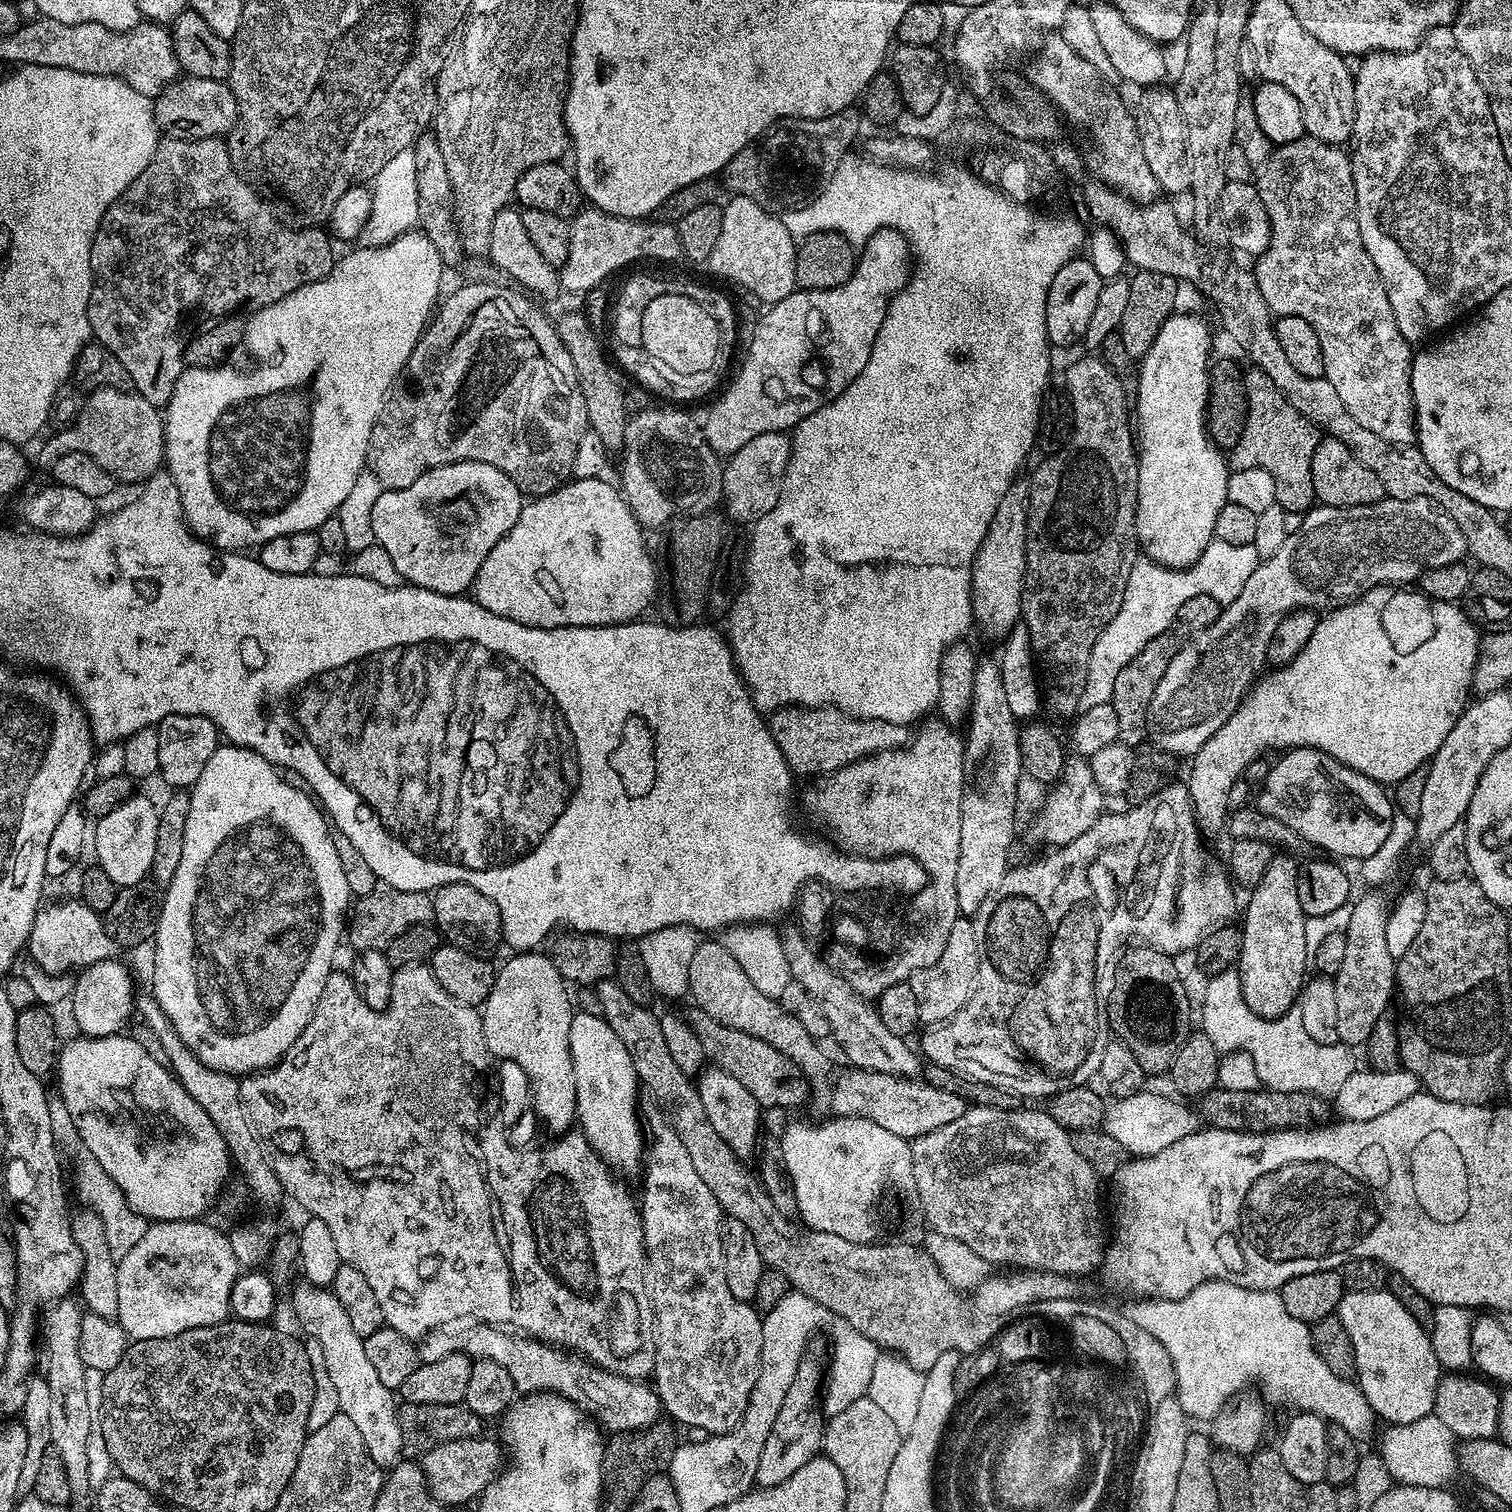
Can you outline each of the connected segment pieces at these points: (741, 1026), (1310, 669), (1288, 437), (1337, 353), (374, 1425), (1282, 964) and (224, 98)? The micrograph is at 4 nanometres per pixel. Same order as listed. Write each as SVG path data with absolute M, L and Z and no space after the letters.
M716 938L701 939L690 958L688 991L691 999L696 999L693 1000L695 1007L710 1014L710 1018L718 1018L722 1026L730 1026L742 1034L754 1034L754 1038L762 1038L762 1042L770 1042L774 1050L786 1054L786 1058L808 1077L811 1099L828 1104L829 1117L870 1118L878 1122L878 1126L890 1130L890 1134L898 1134L898 1138L909 1142L922 1134L930 1134L930 1130L938 1130L938 1126L946 1126L946 1122L954 1122L954 1118L962 1118L966 1101L948 1088L927 1084L924 1078L891 1076L851 1066L835 1068L831 1058L816 1045L819 1044L817 1037L808 1032L794 1014L785 1010L777 997L757 990L746 970L738 966L734 954L730 954L719 939L712 939Z
M1383 584L1362 594L1358 600L1352 600L1340 608L1325 611L1317 619L1314 634L1310 634L1310 642L1306 642L1304 649L1292 659L1291 664L1285 664L1272 670L1272 673L1269 671L1267 674L1261 675L1238 706L1238 710L1228 719L1226 726L1222 726L1222 730L1218 730L1218 734L1214 734L1214 738L1207 740L1202 746L1202 750L1198 750L1195 756L1191 757L1192 769L1188 772L1186 783L1192 799L1192 809L1196 812L1197 829L1205 837L1216 836L1219 832L1225 831L1226 821L1230 815L1228 807L1230 786L1238 783L1245 775L1250 762L1263 757L1268 752L1267 748L1280 748L1279 750L1317 748L1319 752L1330 754L1330 758L1350 766L1350 770L1375 780L1381 786L1395 786L1402 778L1406 778L1406 774L1414 774L1414 770L1425 767L1438 750L1438 746L1442 746L1442 742L1446 742L1446 734L1450 734L1450 730L1454 730L1454 722L1458 722L1458 718L1470 703L1472 679L1476 673L1476 664L1480 661L1480 641L1482 639L1481 633L1478 634L1476 631L1478 631L1477 625L1463 607L1457 606L1455 603L1447 604L1441 600L1431 600L1427 594L1412 586Z
M1252 366L1247 372L1250 373L1250 392L1252 392L1252 401L1248 406L1254 406L1256 432L1242 430L1238 442L1227 453L1228 467L1234 472L1255 468L1266 470L1266 474L1274 478L1277 504L1281 504L1285 512L1303 514L1317 503L1312 463L1314 452L1318 450L1318 442L1322 438L1321 429L1305 418L1284 397L1282 390L1261 368Z
M1307 134L1300 136L1294 142L1289 144L1282 144L1271 149L1272 157L1264 164L1264 169L1259 169L1258 179L1255 181L1256 189L1260 192L1262 202L1266 206L1266 212L1270 214L1270 230L1272 237L1268 243L1268 248L1255 261L1254 275L1258 282L1258 290L1262 290L1262 298L1266 298L1266 306L1277 317L1281 316L1297 316L1298 318L1306 318L1306 322L1310 322L1310 326L1314 326L1314 334L1318 334L1318 342L1322 342L1322 358L1324 359L1324 379L1330 382L1330 386L1334 386L1335 392L1338 393L1338 398L1342 398L1344 408L1354 418L1354 422L1358 422L1358 426L1366 426L1366 430L1370 430L1370 434L1378 434L1378 438L1382 438L1386 444L1399 444L1401 446L1408 446L1415 441L1416 438L1416 417L1412 407L1412 357L1414 355L1413 345L1402 336L1398 330L1398 322L1394 318L1394 310L1390 306L1390 298L1386 294L1386 286L1382 282L1382 278L1378 274L1378 270L1374 266L1374 262L1370 258L1370 254L1366 254L1366 246L1362 246L1362 234L1358 234L1358 218L1356 217L1356 191L1354 190L1354 170L1352 169L1352 157L1343 147L1335 144L1323 144L1318 138L1309 136Z
M300 1282L294 1288L291 1289L292 1308L304 1327L303 1335L322 1346L326 1374L330 1374L330 1382L334 1382L334 1390L338 1390L341 1413L350 1418L350 1422L354 1422L376 1465L382 1470L392 1469L404 1456L398 1400L393 1389L382 1386L378 1373L366 1358L364 1337L354 1331L354 1326L336 1295L328 1288L318 1288L307 1282Z
M1292 854L1273 855L1270 866L1266 866L1266 874L1262 874L1262 882L1258 882L1247 893L1248 905L1243 905L1242 950L1238 961L1240 985L1246 998L1246 1006L1254 1010L1254 1014L1272 1020L1276 1016L1286 1014L1300 999L1300 992L1310 972L1310 946L1306 942L1306 917L1302 910L1302 902L1298 902L1298 870L1300 864Z
M188 76L177 79L175 83L164 89L152 105L152 112L158 114L160 122L165 125L169 136L179 140L201 140L202 138L227 137L240 119L238 102L232 89L223 80Z

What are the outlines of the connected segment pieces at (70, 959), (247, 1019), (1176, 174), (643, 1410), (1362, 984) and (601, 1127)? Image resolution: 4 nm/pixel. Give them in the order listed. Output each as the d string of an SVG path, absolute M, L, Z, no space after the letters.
M73 898L65 904L41 907L34 918L34 926L26 945L27 955L32 955L31 963L48 973L49 976L63 977L63 972L75 973L89 968L100 960L110 960L117 955L118 945L104 929L101 913L90 910L79 899Z
M221 743L214 750L214 754L210 754L210 762L206 762L198 782L190 789L186 839L182 842L182 863L162 892L160 921L154 937L156 957L152 960L151 995L156 997L158 1006L162 1006L166 1018L170 1018L178 1038L182 1038L182 1042L186 1042L188 1049L206 1066L219 1072L230 1072L237 1078L263 1072L277 1064L286 1054L286 1050L294 1046L302 1030L306 1030L318 1006L318 998L322 998L326 978L334 971L332 959L340 948L340 940L342 944L349 908L350 893L346 886L346 870L342 870L342 858L338 858L338 850L334 850L330 824L321 805L307 791L290 786L276 765L262 758L262 754L258 754L253 748Z
M1153 86L1141 91L1140 109L1135 109L1136 128L1140 132L1142 154L1146 154L1146 163L1150 166L1150 174L1158 178L1161 189L1167 192L1185 191L1186 172L1182 167L1188 151L1186 138L1186 122L1182 118L1182 106L1178 106L1175 91L1164 86Z
M477 1323L475 1327L473 1332L468 1332L465 1336L460 1332L448 1332L452 1330L444 1326L427 1332L418 1341L421 1364L442 1362L442 1358L461 1349L469 1358L493 1360L498 1362L498 1366L506 1366L506 1370L510 1370L510 1378L514 1378L521 1393L541 1392L565 1396L589 1417L595 1418L599 1427L608 1434L640 1434L661 1419L660 1395L651 1383L605 1372L603 1368L597 1368L592 1361L584 1359L583 1356L557 1350L542 1340L509 1334L490 1324Z
M1364 896L1348 912L1348 926L1344 932L1346 954L1343 955L1342 968L1334 977L1338 990L1338 1041L1349 1046L1367 1045L1370 1034L1379 1020L1385 1019L1388 1003L1394 1000L1396 986L1397 957L1390 954L1386 947L1386 918L1388 908L1380 896Z
M577 1011L570 1022L570 1042L575 1052L576 1114L584 1137L609 1168L617 1173L639 1173L646 1156L646 1132L638 1108L636 1112L638 1081L634 1062L622 1046L622 1038L614 1034L603 1015Z

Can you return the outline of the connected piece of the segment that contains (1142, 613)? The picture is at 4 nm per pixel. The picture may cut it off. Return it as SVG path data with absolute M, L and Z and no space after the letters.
M1215 538L1210 546L1206 546L1198 562L1189 568L1167 568L1147 558L1137 559L1134 570L1130 570L1130 582L1126 582L1126 594L1122 594L1122 606L1118 606L1118 614L1110 618L1091 651L1079 713L1111 703L1118 670L1122 670L1142 647L1170 627L1185 602L1198 598L1198 594L1210 594L1210 598L1222 606L1234 602L1234 598L1242 594L1242 586L1246 586L1261 559L1253 544L1230 546L1230 542Z

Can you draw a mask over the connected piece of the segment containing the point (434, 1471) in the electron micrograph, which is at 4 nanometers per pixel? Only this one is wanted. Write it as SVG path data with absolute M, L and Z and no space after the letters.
M484 1439L446 1442L424 1453L422 1457L424 1477L435 1500L449 1506L468 1503L471 1505L496 1481L505 1467L506 1456L497 1441L496 1445L494 1441Z

